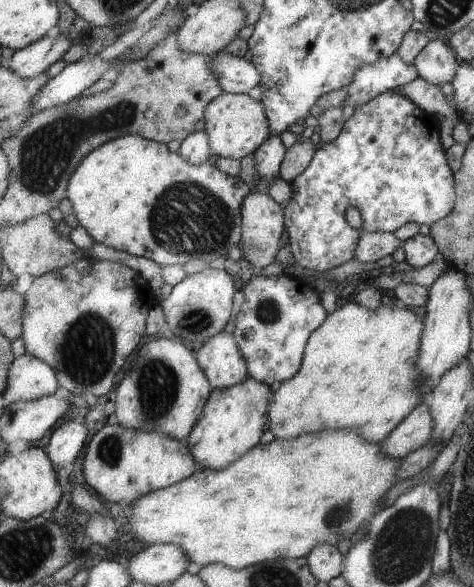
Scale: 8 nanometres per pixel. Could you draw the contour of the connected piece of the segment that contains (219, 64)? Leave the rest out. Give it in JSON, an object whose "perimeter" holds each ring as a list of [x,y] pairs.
{"perimeter":[[[227,51],[219,53],[212,60],[212,71],[225,93],[246,93],[262,82],[261,73],[252,60],[245,60]]]}

